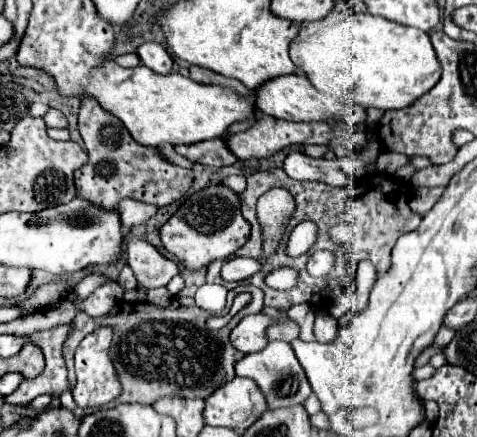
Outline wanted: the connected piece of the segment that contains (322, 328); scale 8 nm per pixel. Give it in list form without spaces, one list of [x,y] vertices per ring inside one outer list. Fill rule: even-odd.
[[[316,316],[314,320],[314,340],[316,342],[330,342],[336,338],[336,320],[328,316]]]

